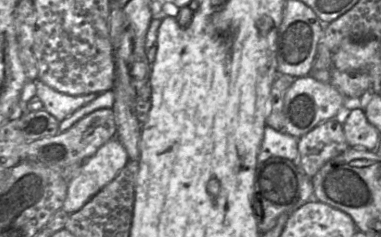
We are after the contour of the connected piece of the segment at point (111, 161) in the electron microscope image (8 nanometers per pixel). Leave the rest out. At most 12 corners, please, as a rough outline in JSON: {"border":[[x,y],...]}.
{"border":[[114,137],[69,181],[73,214],[109,184],[129,157]]}

